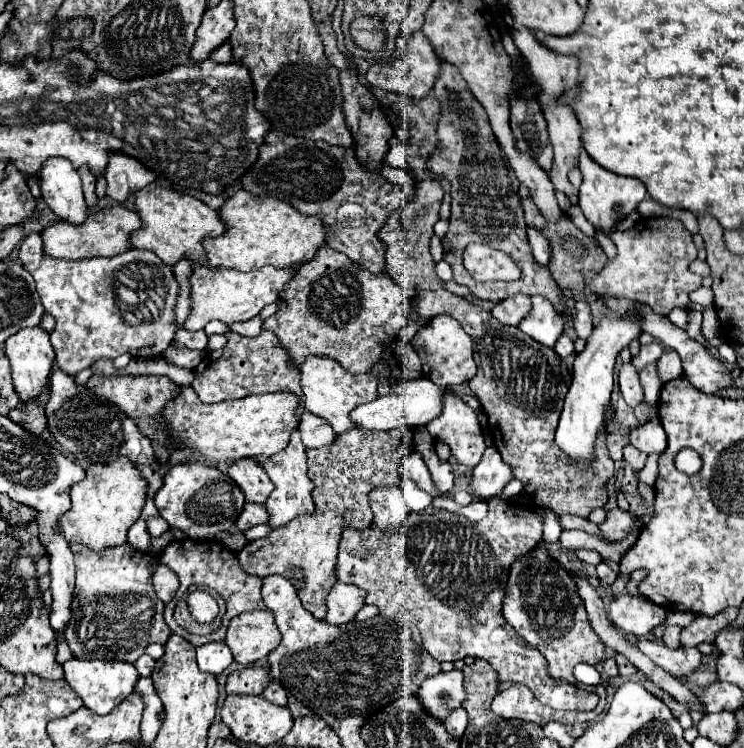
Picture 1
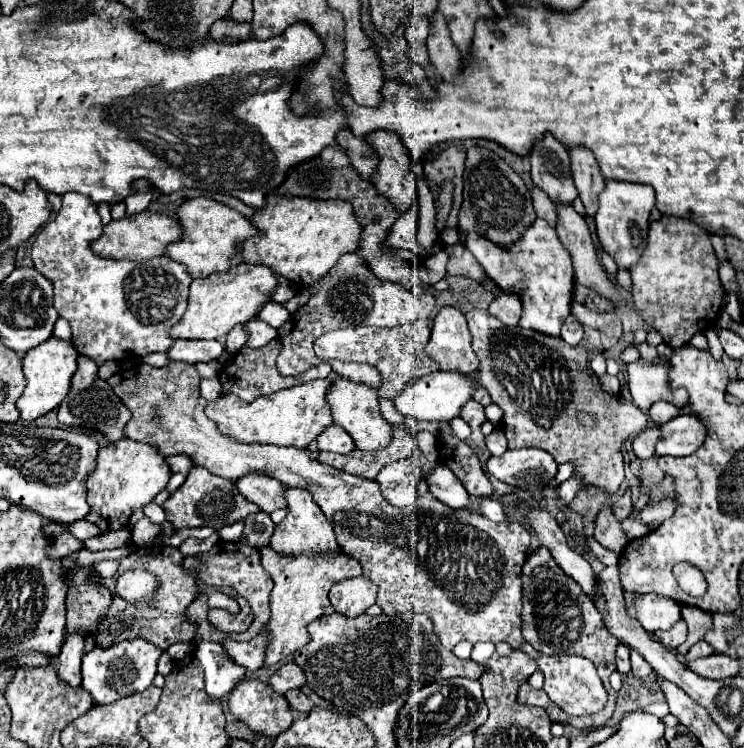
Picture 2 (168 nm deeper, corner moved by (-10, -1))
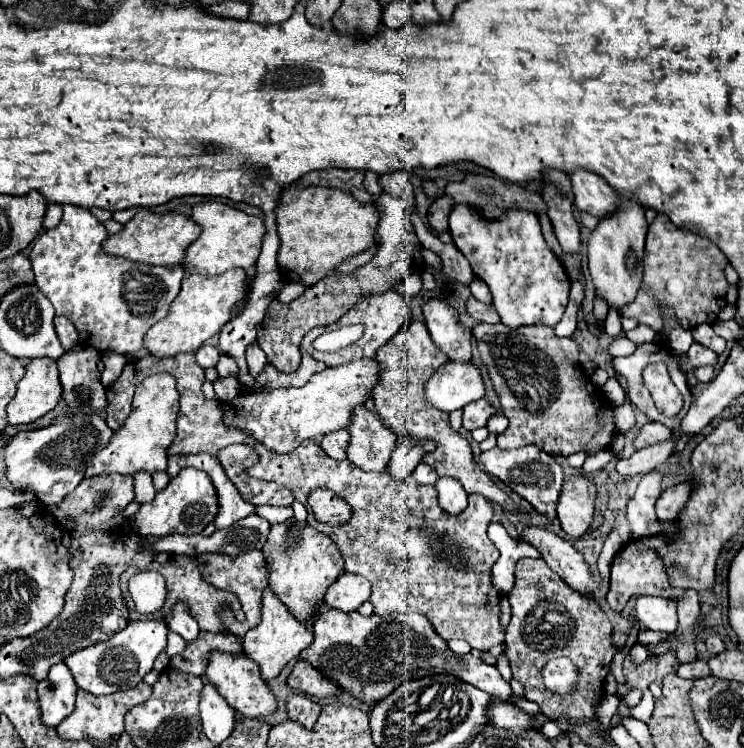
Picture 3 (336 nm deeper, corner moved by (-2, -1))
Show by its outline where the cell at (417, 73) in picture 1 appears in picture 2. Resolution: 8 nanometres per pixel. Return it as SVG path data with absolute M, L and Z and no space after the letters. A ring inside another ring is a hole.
M414 14L410 18L410 24L406 28L406 38L410 44L408 56L420 64L420 66L428 66L428 52L426 52L426 36L428 36L428 18L426 16L418 16Z

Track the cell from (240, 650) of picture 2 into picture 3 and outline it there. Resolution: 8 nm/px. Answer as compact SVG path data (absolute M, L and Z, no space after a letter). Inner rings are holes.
M200 632L198 640L188 644L186 650L170 660L170 668L182 670L194 676L202 676L208 666L208 658L212 650L228 652L228 654L242 654L240 638L234 634L212 634Z

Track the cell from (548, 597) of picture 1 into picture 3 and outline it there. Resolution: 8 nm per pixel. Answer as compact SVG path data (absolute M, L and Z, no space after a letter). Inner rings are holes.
M520 558L516 562L516 582L514 588L508 594L508 602L512 606L512 620L508 624L506 630L506 656L510 660L512 666L512 674L518 682L524 684L524 696L532 702L536 702L540 706L540 714L544 714L550 720L592 720L594 718L594 708L602 698L602 684L606 674L610 672L610 662L616 654L614 646L610 644L610 636L612 636L612 624L608 620L608 616L590 600L582 598L576 590L572 590L556 572L552 572L546 562L542 558ZM556 656L568 656L572 658L572 662L576 664L576 668L580 670L580 686L574 694L568 696L558 696L552 694L544 688L542 684L542 676L540 670L542 666L556 658Z

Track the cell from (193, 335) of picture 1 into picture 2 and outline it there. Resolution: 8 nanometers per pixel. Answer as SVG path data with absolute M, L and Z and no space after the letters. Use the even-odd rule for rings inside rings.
M176 340L170 346L168 356L170 356L170 360L184 360L190 364L198 364L198 362L218 360L222 352L224 352L224 346L218 340L208 340L208 342L180 342L180 340Z

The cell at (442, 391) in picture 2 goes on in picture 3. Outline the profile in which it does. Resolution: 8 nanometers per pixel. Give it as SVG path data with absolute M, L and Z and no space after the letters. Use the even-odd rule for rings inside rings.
M446 362L424 384L428 404L444 412L454 412L484 396L484 382L474 364Z

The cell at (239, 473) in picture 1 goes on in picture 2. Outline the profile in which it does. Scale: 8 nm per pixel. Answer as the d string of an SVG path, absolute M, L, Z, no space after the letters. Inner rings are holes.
M250 474L236 480L236 488L244 498L248 498L248 502L260 506L268 514L286 506L286 498L284 498L286 488L280 486L280 482L276 482L274 478Z

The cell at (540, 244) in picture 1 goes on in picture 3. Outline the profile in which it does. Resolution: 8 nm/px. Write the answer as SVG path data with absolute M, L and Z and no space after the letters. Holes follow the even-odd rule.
M454 206L450 214L450 234L458 250L468 258L472 272L488 284L494 306L508 328L532 324L556 326L560 322L568 304L570 282L562 262L548 248L536 214L512 210L508 216L488 222L468 206Z

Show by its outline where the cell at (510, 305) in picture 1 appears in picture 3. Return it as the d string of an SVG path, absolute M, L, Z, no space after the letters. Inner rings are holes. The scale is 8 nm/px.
M476 298L468 300L468 312L478 320L478 322L488 322L488 324L496 324L500 322L500 316L496 314L496 308L492 304L484 304Z

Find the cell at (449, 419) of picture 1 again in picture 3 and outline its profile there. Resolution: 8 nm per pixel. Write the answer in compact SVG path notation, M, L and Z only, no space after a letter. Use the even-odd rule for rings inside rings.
M476 400L476 402L470 402L468 406L464 406L464 416L462 416L462 426L472 432L474 428L480 428L480 426L486 426L488 418L496 412L486 400Z

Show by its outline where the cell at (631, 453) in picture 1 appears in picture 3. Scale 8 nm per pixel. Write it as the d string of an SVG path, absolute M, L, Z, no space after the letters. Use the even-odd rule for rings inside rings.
M648 422L646 426L640 428L640 432L636 434L632 444L634 444L636 450L640 450L640 448L646 448L646 446L658 444L658 442L662 442L666 438L670 438L670 428L666 428L660 422Z

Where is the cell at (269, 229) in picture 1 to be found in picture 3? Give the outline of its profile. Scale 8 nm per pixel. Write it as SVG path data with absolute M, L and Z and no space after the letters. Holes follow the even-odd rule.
M290 186L280 194L278 206L276 206L276 226L280 236L280 252L278 252L278 266L282 276L288 282L300 282L304 286L312 286L320 282L326 272L336 268L342 260L366 250L374 242L374 232L378 228L378 208L376 204L358 204L352 194L336 188L298 188Z

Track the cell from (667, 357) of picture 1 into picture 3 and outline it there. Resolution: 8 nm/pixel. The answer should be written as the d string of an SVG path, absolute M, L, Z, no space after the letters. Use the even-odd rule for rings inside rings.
M658 214L648 226L646 254L644 254L644 280L628 306L620 310L624 318L636 318L638 324L646 324L658 334L664 330L664 310L672 308L680 326L694 330L700 324L714 324L718 310L726 304L726 256L708 238L690 230L672 226L666 214Z

